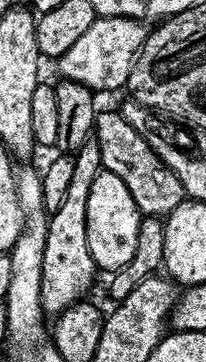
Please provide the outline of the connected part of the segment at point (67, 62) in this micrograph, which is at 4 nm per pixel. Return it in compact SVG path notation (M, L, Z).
M125 16L97 17L90 29L86 30L65 54L57 57L58 76L85 85L93 92L123 89L127 85L132 63L147 40L149 31L149 27L141 21Z

